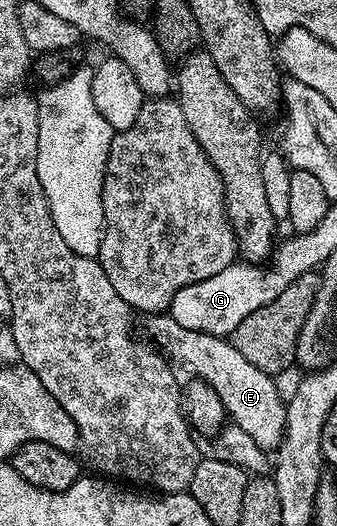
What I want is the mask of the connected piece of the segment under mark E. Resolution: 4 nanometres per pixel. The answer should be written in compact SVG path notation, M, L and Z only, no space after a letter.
M162 312L144 319L145 330L150 334L152 345L169 360L178 375L186 379L201 378L210 386L225 405L225 413L232 425L243 428L255 444L269 452L281 445L285 436L286 399L281 399L274 379L267 372L255 368L239 348L233 346L228 337L200 334L191 328L183 328L168 313Z

